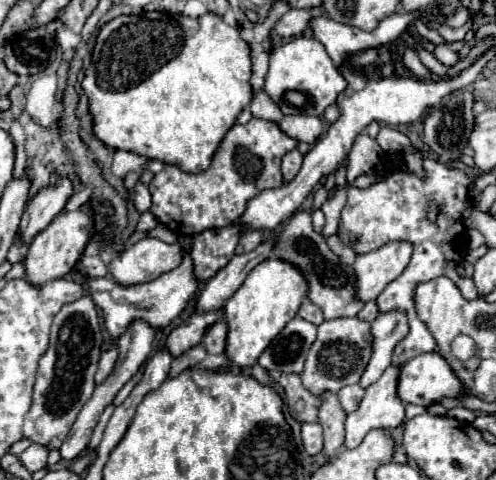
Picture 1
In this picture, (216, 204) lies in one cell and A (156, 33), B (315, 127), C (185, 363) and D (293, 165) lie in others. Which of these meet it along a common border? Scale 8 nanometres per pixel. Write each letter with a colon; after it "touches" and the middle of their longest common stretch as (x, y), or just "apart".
A: touches (210, 159)
B: touches (287, 133)
C: apart
D: touches (281, 162)

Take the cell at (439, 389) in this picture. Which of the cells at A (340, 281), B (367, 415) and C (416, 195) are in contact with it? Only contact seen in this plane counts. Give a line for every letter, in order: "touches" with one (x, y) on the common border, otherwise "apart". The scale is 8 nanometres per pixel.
A: apart
B: touches (395, 388)
C: touches (417, 355)

